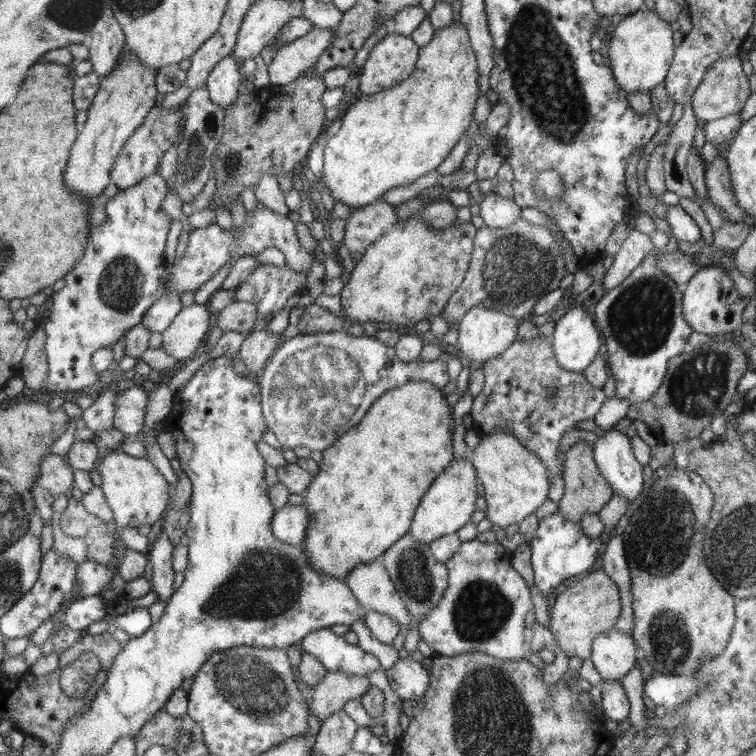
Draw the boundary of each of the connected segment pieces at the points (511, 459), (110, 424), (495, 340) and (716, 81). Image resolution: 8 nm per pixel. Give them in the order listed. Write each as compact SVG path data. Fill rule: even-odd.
M502 428L484 435L476 448L470 453L471 461L477 472L477 481L484 487L487 508L485 518L493 526L505 530L510 525L520 523L534 514L538 508L549 501L549 472L546 465L530 452L514 435Z
M114 385L107 387L98 394L90 408L82 412L82 419L86 427L94 432L114 430L114 416L116 416L116 399L118 392Z
M476 305L470 309L459 322L459 340L454 350L460 356L468 358L470 363L476 367L482 367L488 360L498 358L506 350L506 347L517 339L519 320L507 314L490 310L484 305Z
M739 55L725 56L708 66L690 102L697 118L708 122L729 114L740 113L751 94L749 77L746 75L747 72L743 69Z

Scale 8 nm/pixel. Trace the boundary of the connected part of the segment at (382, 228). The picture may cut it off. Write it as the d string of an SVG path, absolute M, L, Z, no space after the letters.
M380 198L352 210L345 226L344 246L353 260L360 260L366 249L400 220L394 207Z

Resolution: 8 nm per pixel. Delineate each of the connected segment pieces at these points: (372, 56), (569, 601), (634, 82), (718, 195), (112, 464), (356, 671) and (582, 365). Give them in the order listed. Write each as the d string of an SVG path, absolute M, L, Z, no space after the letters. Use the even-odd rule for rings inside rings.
M388 33L375 44L361 67L359 95L371 95L406 80L419 57L419 46L410 37Z
M602 570L587 572L580 581L572 583L556 596L550 616L550 631L559 647L570 658L591 658L591 643L600 634L615 628L621 613L621 600L617 584Z
M654 10L638 11L624 16L615 26L609 43L609 67L622 91L639 96L640 92L662 85L674 58L675 47L670 24L656 16Z
M717 156L705 169L705 183L709 200L727 214L727 220L738 223L745 214L733 193L729 164L725 156Z
M113 450L100 461L97 470L102 478L102 492L113 511L117 528L152 525L163 518L166 510L170 508L170 485L148 459L128 455L122 450Z
M330 628L306 634L300 644L302 652L315 656L324 665L324 668L330 671L342 671L367 678L370 672L378 671L380 668L379 660L373 654L368 654L358 645L349 644L344 637L337 636Z
M581 303L571 307L555 324L549 338L560 368L583 374L600 353L600 330Z

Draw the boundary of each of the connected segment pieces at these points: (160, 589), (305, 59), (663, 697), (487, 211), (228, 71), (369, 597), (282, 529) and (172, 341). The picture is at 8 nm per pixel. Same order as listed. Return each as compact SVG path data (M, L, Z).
M161 532L149 548L148 558L153 566L153 590L158 594L158 601L167 601L174 592L172 591L175 573L172 564L173 547L166 533Z
M311 26L304 36L276 50L275 58L267 65L270 84L288 84L312 68L331 45L334 33L332 29Z
M655 672L652 678L645 680L644 692L654 704L670 710L690 700L697 693L698 685L699 682L693 675L665 675Z
M496 192L485 195L479 207L479 215L492 228L506 228L521 217L521 206L513 199L502 197Z
M228 55L219 60L209 72L205 87L208 89L210 100L225 109L233 105L242 82L242 73L236 59Z
M380 559L357 564L347 574L346 584L362 606L390 615L408 635L412 624L410 612Z
M288 503L286 506L274 511L271 529L279 541L303 548L308 525L309 512L306 507Z
M193 303L181 308L170 326L162 332L162 348L174 359L191 360L202 344L214 315L206 305Z

